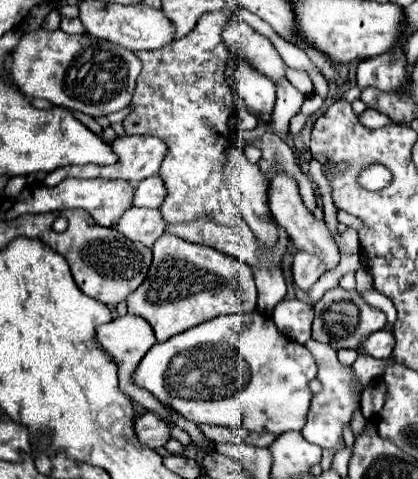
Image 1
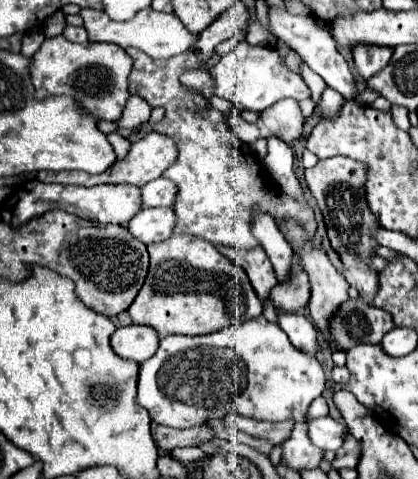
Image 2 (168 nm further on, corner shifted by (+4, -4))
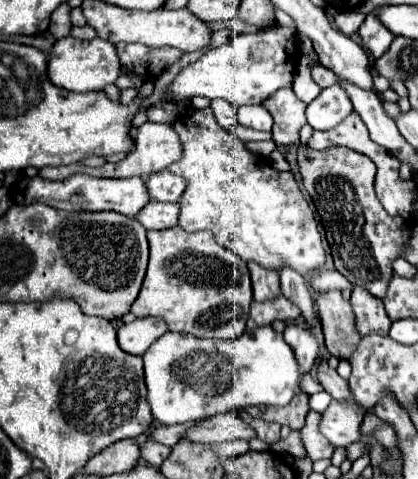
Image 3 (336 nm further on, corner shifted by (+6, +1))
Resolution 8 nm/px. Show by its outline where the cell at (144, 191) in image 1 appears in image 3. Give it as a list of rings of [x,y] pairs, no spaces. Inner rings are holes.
[[[168,170],[150,174],[146,178],[146,186],[148,192],[152,196],[152,200],[160,200],[160,202],[178,202],[180,196],[186,190],[186,180],[182,176],[176,176]]]

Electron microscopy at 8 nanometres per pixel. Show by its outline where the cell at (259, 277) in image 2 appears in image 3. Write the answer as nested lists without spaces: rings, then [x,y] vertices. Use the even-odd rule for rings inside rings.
[[[248,262],[248,270],[252,276],[252,288],[254,288],[254,300],[256,302],[266,302],[276,296],[280,296],[280,278],[278,272],[266,272],[266,268]]]

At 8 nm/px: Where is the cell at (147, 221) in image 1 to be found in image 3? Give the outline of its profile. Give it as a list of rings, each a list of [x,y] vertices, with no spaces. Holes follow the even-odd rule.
[[[150,200],[146,208],[136,216],[146,230],[164,230],[164,228],[174,228],[178,224],[178,214],[180,214],[180,204],[168,204],[168,202],[156,202]]]

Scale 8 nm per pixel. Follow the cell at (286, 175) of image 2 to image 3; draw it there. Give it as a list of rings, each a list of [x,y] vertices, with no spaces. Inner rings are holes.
[[[238,106],[236,112],[238,112],[238,122],[242,126],[248,126],[248,122],[250,122],[250,128],[254,124],[254,130],[270,132],[272,116],[264,106]]]

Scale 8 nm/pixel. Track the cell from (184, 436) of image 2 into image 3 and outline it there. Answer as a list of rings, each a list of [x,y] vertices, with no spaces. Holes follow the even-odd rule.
[[[232,412],[216,414],[184,434],[184,438],[188,440],[208,442],[208,444],[220,444],[220,442],[236,440],[236,438],[250,440],[254,436],[256,432],[238,414],[232,414]]]

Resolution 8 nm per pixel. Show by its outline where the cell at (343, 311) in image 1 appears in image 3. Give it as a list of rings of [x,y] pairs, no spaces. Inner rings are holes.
[[[356,286],[352,290],[352,310],[356,314],[356,328],[362,336],[380,334],[386,336],[392,320],[384,310],[384,302],[372,296],[366,288]]]

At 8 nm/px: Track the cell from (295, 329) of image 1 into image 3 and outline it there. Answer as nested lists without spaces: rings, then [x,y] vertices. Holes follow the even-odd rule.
[[[292,322],[292,324],[288,324],[288,328],[284,332],[284,340],[292,348],[298,368],[302,372],[310,372],[318,358],[318,342],[316,342],[316,336],[312,334],[312,330]]]

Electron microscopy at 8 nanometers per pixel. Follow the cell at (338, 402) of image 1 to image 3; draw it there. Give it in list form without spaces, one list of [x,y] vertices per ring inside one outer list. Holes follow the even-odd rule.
[[[332,400],[328,410],[322,414],[320,432],[334,446],[348,446],[360,440],[364,410],[356,402],[340,402]]]

